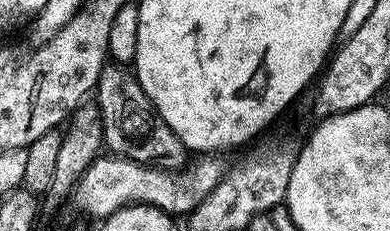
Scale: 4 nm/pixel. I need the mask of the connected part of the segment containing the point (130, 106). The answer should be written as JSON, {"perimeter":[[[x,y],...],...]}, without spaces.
{"perimeter":[[[114,61],[104,63],[99,80],[95,82],[93,102],[101,117],[103,147],[110,154],[168,169],[178,169],[188,162],[187,147],[177,133],[165,125],[130,66]]]}

